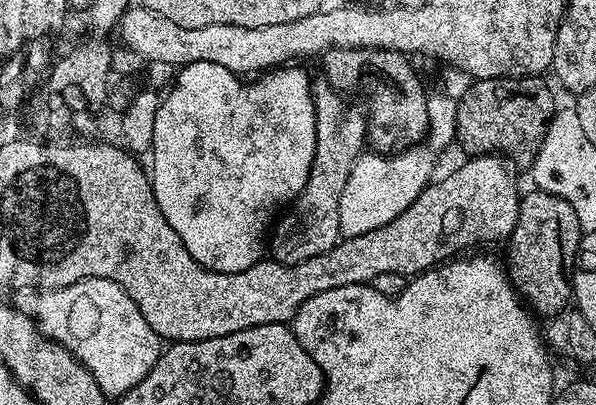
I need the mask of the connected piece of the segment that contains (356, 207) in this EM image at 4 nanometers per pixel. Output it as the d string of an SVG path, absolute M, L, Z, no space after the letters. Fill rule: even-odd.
M371 152L361 153L356 159L354 168L350 168L350 180L346 180L346 188L342 188L342 200L338 204L338 220L340 233L344 238L362 236L362 232L374 232L374 228L382 228L390 224L402 213L402 208L410 204L410 200L424 190L422 184L423 168L413 159L387 162Z

